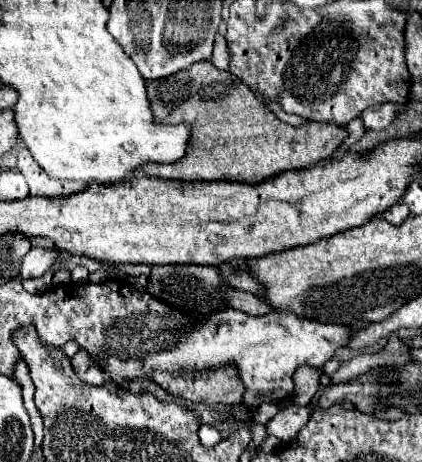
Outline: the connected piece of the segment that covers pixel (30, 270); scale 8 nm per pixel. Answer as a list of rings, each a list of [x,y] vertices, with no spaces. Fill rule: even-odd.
[[[33,247],[33,249],[23,257],[21,271],[19,271],[21,281],[41,277],[41,275],[51,267],[53,261],[55,261],[55,251],[45,251],[45,249],[41,249],[41,247]]]

